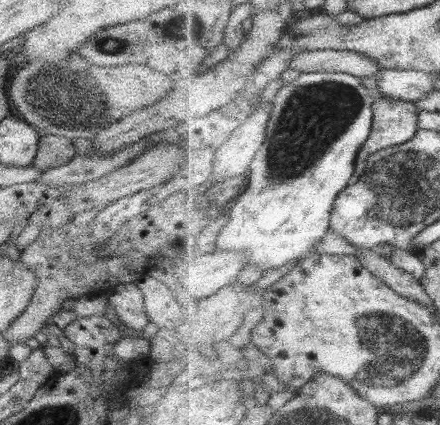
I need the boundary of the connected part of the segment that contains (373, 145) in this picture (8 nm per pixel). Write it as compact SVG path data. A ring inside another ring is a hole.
M378 97L374 105L376 117L372 136L361 150L356 176L351 185L361 181L369 168L369 159L378 151L411 141L420 131L420 109L417 102L395 97Z

